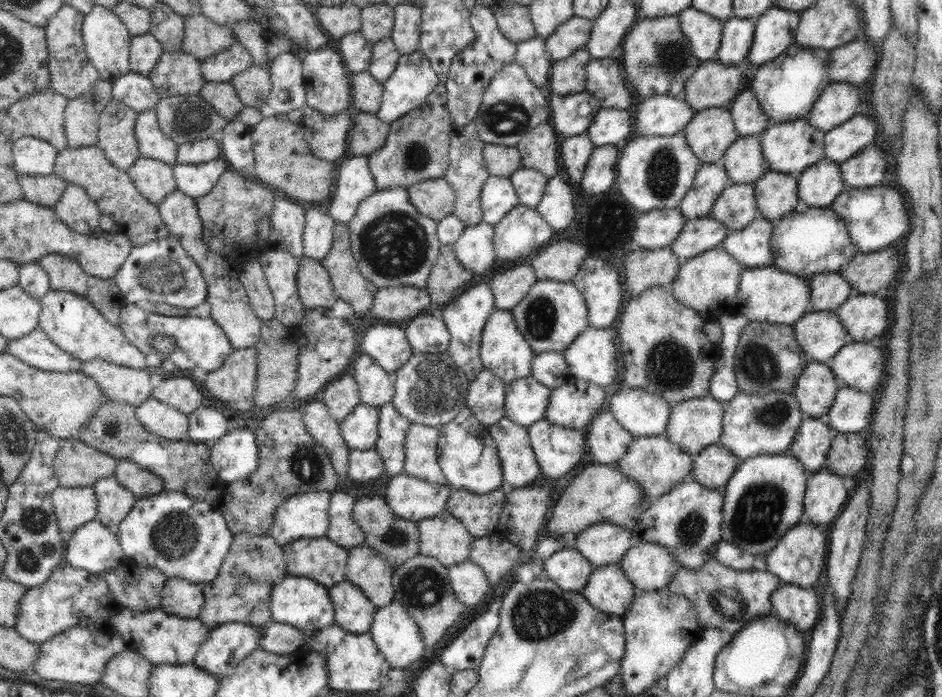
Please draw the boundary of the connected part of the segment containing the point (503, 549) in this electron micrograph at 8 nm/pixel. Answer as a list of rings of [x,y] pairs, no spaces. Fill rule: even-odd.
[[[490,534],[474,538],[469,560],[482,568],[486,579],[491,586],[494,586],[503,576],[522,564],[520,552],[521,550],[508,540]]]

